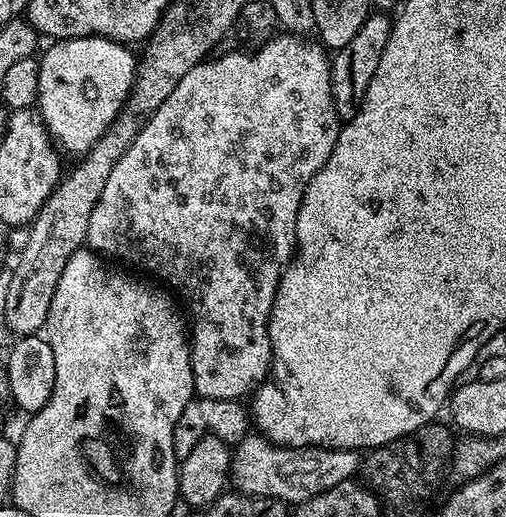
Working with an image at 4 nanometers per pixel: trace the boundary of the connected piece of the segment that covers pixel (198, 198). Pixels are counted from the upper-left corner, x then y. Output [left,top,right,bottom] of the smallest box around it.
[86,35,341,401]

